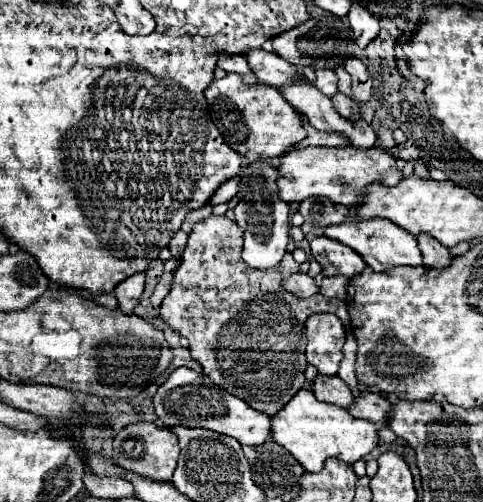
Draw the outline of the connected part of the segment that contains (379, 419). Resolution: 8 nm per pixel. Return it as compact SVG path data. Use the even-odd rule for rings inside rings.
M362 392L360 398L356 398L356 402L352 404L352 408L348 410L354 418L362 418L362 420L370 420L372 424L376 424L378 430L388 426L388 414L390 414L392 404L388 402L388 398L384 398L382 394L376 392Z

